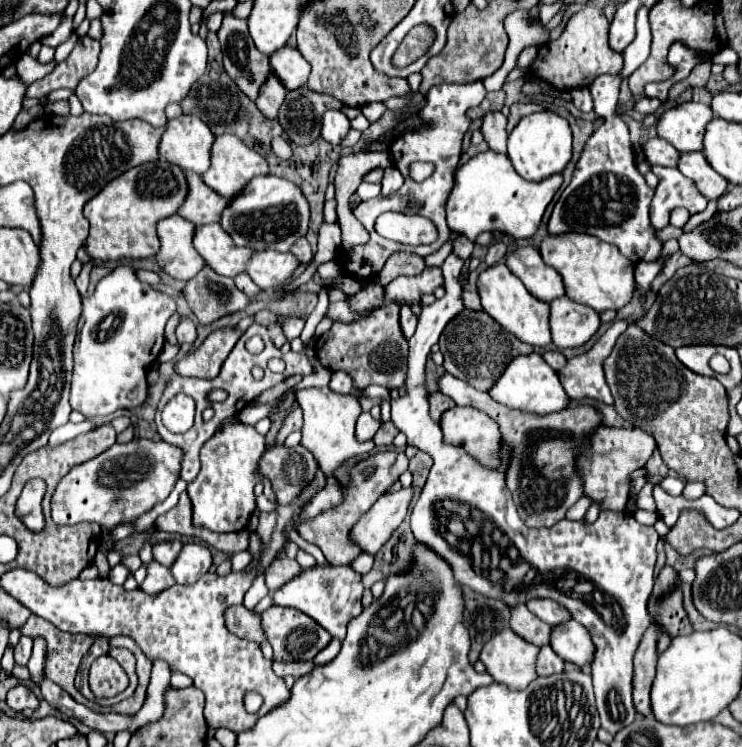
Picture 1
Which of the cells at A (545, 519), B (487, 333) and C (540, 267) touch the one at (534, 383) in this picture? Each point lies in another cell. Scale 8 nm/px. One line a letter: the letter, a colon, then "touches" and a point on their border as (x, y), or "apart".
A: touches (522, 409)
B: touches (507, 365)
C: apart

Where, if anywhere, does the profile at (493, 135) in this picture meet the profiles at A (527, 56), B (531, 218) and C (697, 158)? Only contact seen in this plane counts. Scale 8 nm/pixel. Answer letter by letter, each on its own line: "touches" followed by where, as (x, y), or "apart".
A: apart
B: touches (497, 151)
C: apart

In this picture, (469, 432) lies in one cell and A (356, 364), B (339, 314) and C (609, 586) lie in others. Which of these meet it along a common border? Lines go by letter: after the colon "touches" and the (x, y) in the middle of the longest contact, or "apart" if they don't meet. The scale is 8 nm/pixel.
A: apart
B: apart
C: touches (464, 449)

